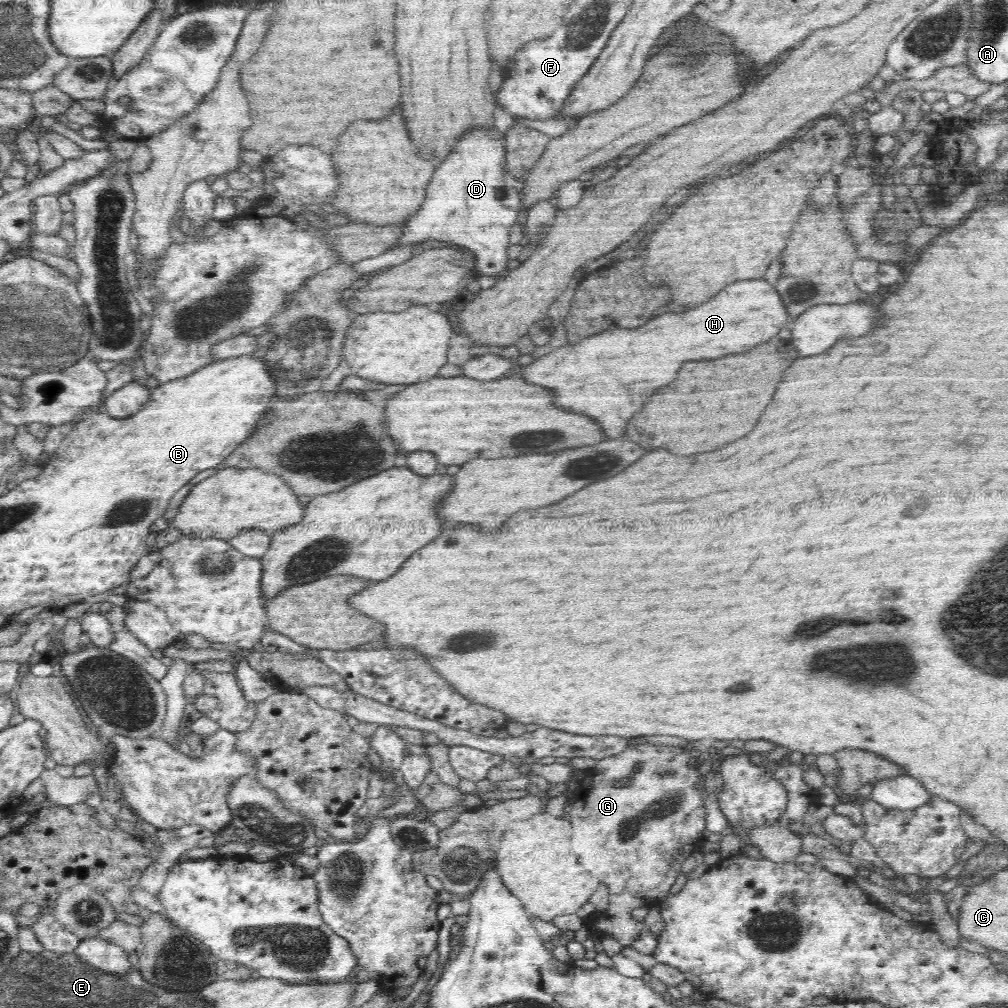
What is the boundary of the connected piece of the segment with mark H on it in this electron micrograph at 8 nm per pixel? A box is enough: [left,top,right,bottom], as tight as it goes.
[512,280,790,440]

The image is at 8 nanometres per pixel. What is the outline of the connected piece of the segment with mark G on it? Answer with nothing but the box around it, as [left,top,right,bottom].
[570,745,707,947]

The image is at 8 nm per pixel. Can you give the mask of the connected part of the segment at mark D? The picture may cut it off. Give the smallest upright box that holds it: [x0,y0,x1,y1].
[395,128,523,278]

